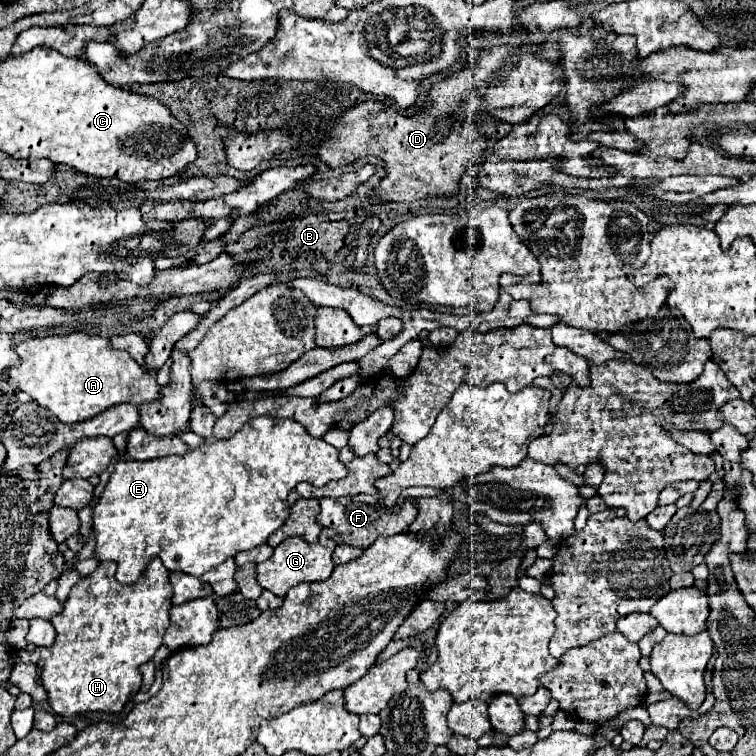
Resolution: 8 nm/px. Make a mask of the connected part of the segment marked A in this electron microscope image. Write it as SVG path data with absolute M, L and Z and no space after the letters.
M68 332L68 334L50 334L50 336L34 336L24 340L16 346L16 354L20 356L20 364L8 370L8 378L16 382L20 390L30 394L34 402L48 408L52 414L58 416L64 424L74 424L88 420L102 410L114 404L142 404L158 398L158 382L156 376L146 372L126 350L114 350L108 338L102 336L88 336L84 332Z

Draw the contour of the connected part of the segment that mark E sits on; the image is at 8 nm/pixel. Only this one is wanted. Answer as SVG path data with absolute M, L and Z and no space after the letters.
M256 416L234 436L202 444L188 450L184 456L164 456L148 462L118 460L94 506L96 558L117 562L116 579L126 584L136 582L148 560L154 556L160 556L168 570L202 576L238 552L264 544L290 514L288 492L298 482L324 486L330 480L342 480L344 476L348 476L348 468L340 462L334 446L326 444L322 438L310 436L296 420L274 416Z

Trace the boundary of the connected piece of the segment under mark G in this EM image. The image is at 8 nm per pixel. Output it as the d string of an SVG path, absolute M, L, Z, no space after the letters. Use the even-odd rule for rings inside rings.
M324 528L320 534L320 540L310 544L304 538L290 538L284 540L280 546L274 548L272 558L268 558L268 562L262 562L256 566L258 572L258 582L262 588L270 590L276 596L286 596L286 592L300 584L300 582L318 582L318 580L328 580L332 570L334 570L334 562L332 562L332 554L334 554L336 542L330 538L328 530Z

